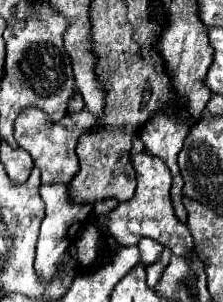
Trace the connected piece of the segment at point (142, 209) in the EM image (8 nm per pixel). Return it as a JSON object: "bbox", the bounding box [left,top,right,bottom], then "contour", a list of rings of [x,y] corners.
{"bbox":[97,152,193,256],"contour":[[[147,152],[133,154],[131,160],[133,160],[135,174],[137,174],[137,188],[135,188],[133,198],[127,202],[119,202],[115,210],[101,216],[97,222],[105,226],[107,232],[123,246],[135,246],[141,238],[151,238],[159,242],[161,246],[169,248],[173,256],[183,256],[185,248],[187,250],[193,248],[193,240],[191,240],[189,228],[175,218],[173,206],[171,206],[171,198],[169,198],[171,172],[167,170],[161,158],[155,158],[153,154],[147,154]]]}

